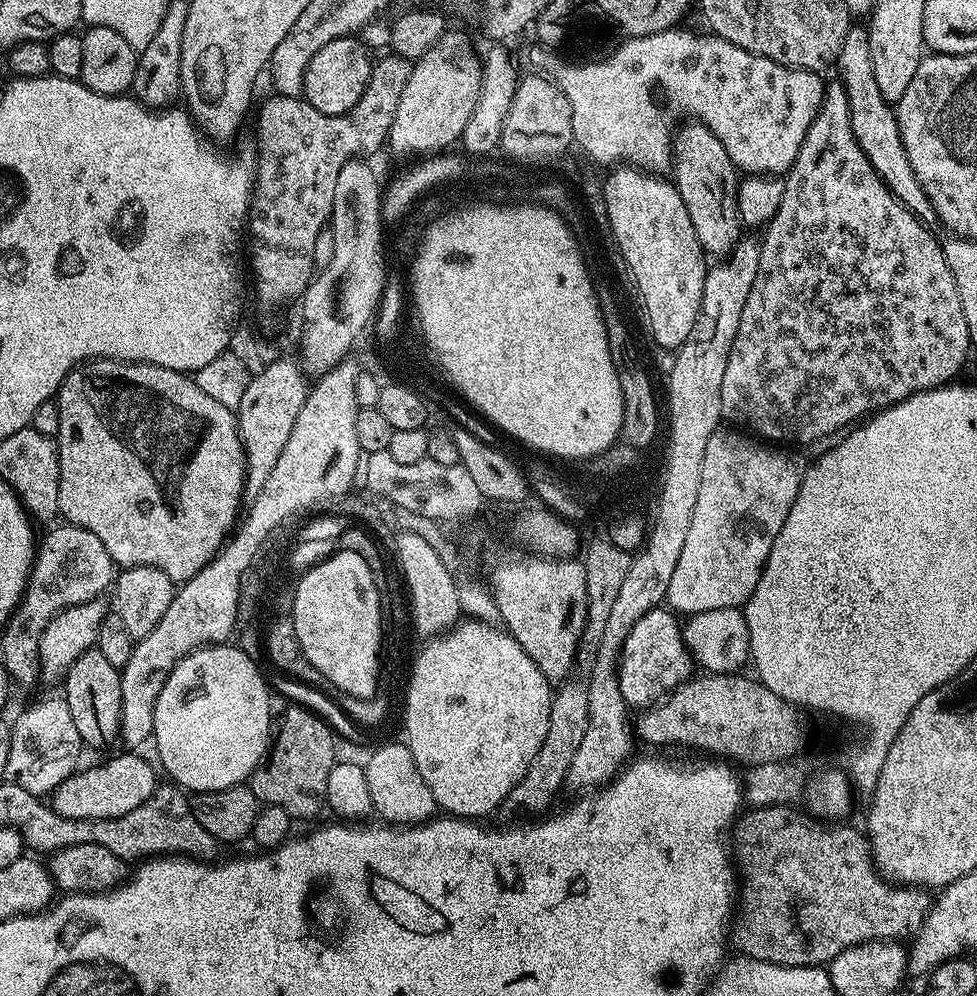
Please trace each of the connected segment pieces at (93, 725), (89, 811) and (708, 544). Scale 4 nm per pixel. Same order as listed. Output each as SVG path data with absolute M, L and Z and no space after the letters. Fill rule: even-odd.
M93 646L69 663L66 675L68 677L64 680L62 696L70 706L70 715L74 717L74 726L78 726L81 741L92 748L104 748L107 744L117 743L122 702L120 669L110 666L110 662L106 662L106 658L102 658L100 651Z
M140 754L124 755L128 756L116 756L105 764L96 764L93 768L81 767L73 772L70 778L66 778L66 782L62 782L50 794L50 807L58 814L62 814L62 818L75 820L113 820L130 814L130 810L138 810L138 806L142 806L142 802L146 802L146 798L154 794L158 787L158 779L156 780L156 772L152 769L150 761L143 760Z
M717 430L710 434L710 442L706 442L706 454L702 454L702 483L698 485L698 502L694 502L694 518L690 518L690 530L686 534L686 542L682 545L682 555L678 557L678 566L674 566L674 574L670 574L670 586L668 587L668 598L666 601L667 607L671 609L673 613L681 614L685 617L693 616L699 612L705 612L706 610L722 610L723 608L740 608L747 604L748 599L754 594L754 590L758 586L758 578L762 578L762 570L766 566L766 558L770 558L770 546L774 546L774 538L778 538L778 530L782 530L782 522L786 522L786 514L790 514L790 506L794 506L794 498L798 498L798 490L802 486L804 481L804 474L806 471L806 464L799 455L793 454L791 456L788 451L780 446L769 446L767 443L761 442L759 439L753 438L751 435L745 434L740 430L728 430L732 432L723 432L723 430Z

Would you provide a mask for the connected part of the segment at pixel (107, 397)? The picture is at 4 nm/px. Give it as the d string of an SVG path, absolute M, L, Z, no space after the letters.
M90 360L74 368L62 382L55 397L58 410L62 414L62 426L58 437L60 449L60 510L59 515L69 525L76 525L90 530L106 546L116 566L121 569L150 566L162 570L174 582L189 580L198 570L202 570L212 561L229 539L234 525L242 512L240 500L244 496L246 469L244 466L244 447L240 437L240 428L236 424L233 409L214 402L206 390L196 385L191 375L176 372L172 368L163 368L157 364L129 362L127 360Z

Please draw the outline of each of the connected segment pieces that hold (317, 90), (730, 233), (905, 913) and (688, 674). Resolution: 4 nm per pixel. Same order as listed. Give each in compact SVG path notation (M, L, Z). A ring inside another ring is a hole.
M355 35L334 38L314 54L305 70L303 99L322 114L346 114L362 98L366 86L372 81L374 56Z
M684 122L675 129L672 138L674 163L670 169L678 194L686 202L686 211L690 213L690 223L694 225L694 234L709 257L727 257L742 239L742 223L739 216L738 170L726 154L726 146L705 124Z
M783 804L753 807L748 810L752 812L745 811L736 820L731 829L739 880L738 907L730 924L731 947L733 944L737 953L752 960L778 966L818 968L831 964L842 950L850 950L850 946L871 940L904 942L915 937L928 917L929 893L885 880L872 861L872 846L861 829L859 832L851 828L848 822L821 822L796 810Z
M667 607L650 610L634 622L634 628L624 639L616 673L622 698L632 710L652 707L657 700L664 699L668 693L692 679L694 661L684 645L681 621Z

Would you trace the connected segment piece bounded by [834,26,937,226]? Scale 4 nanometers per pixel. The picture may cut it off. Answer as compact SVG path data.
M849 27L834 68L835 71L840 71L838 80L844 85L848 95L848 117L852 123L854 138L860 149L866 154L870 166L880 175L882 182L894 194L894 198L898 198L898 202L902 202L902 206L909 208L925 224L935 225L937 223L936 211L930 198L926 198L926 190L922 190L922 186L910 166L910 158L906 158L906 150L902 146L893 105L887 104L882 98L881 92L878 91L878 82L874 79L874 62L870 62L867 27Z

